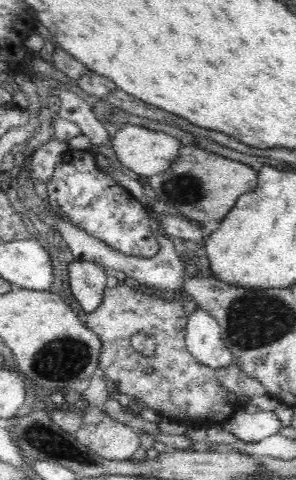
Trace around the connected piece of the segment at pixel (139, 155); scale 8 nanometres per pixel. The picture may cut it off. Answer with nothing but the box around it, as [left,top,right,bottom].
[112,124,182,176]

